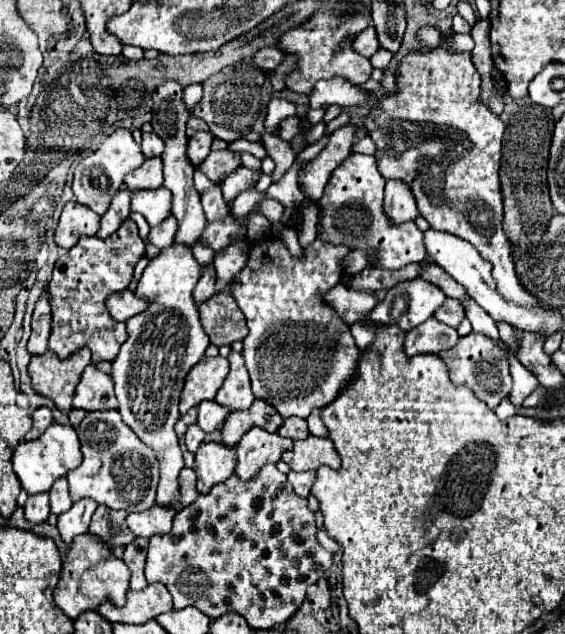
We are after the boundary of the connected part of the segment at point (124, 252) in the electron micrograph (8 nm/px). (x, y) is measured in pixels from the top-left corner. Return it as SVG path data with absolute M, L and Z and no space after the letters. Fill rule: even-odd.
M125 220L115 234L101 240L97 236L81 236L81 240L69 250L67 256L57 260L53 278L47 284L51 304L51 336L49 350L57 358L65 360L81 348L89 346L93 364L117 358L121 344L125 342L125 322L117 322L109 316L105 300L113 292L125 290L133 280L135 264L145 256L145 242L139 238L137 224Z

